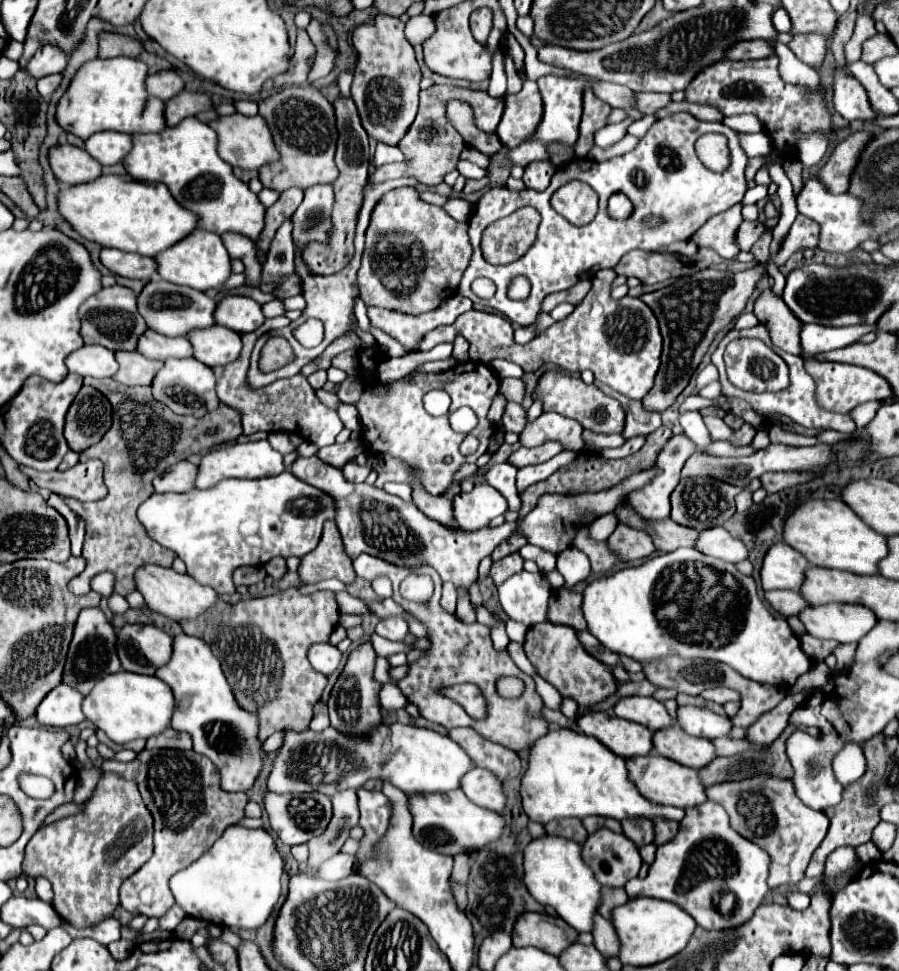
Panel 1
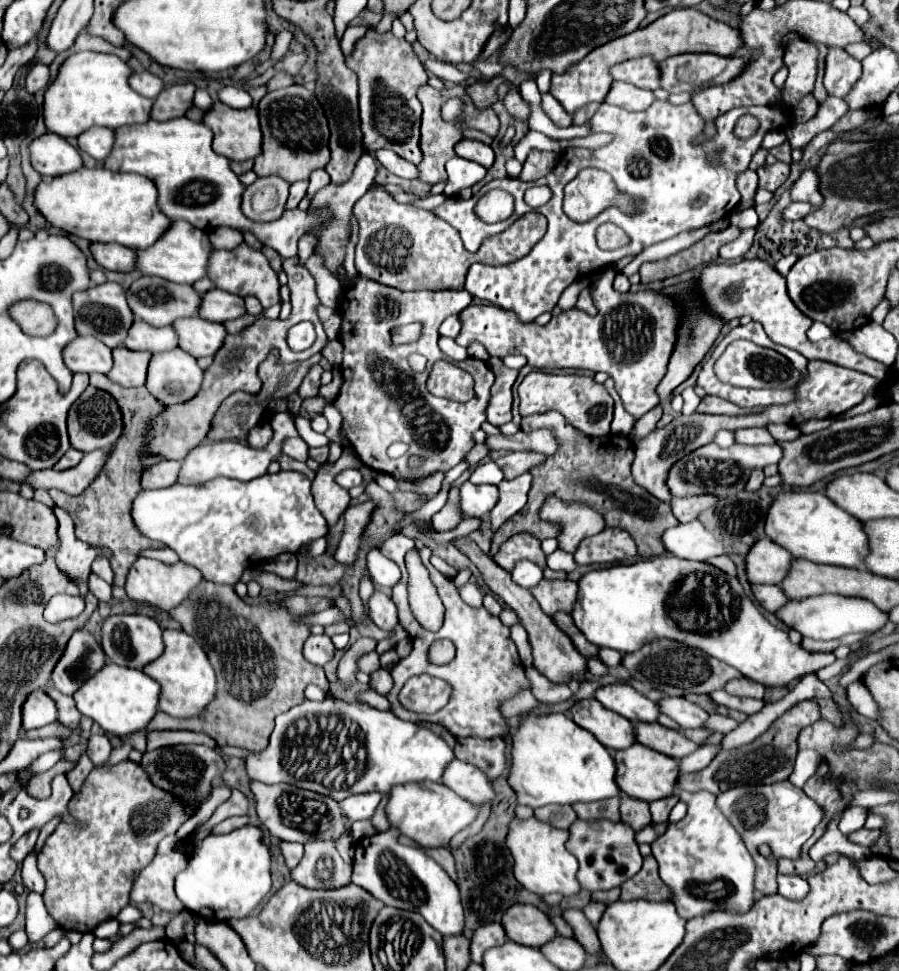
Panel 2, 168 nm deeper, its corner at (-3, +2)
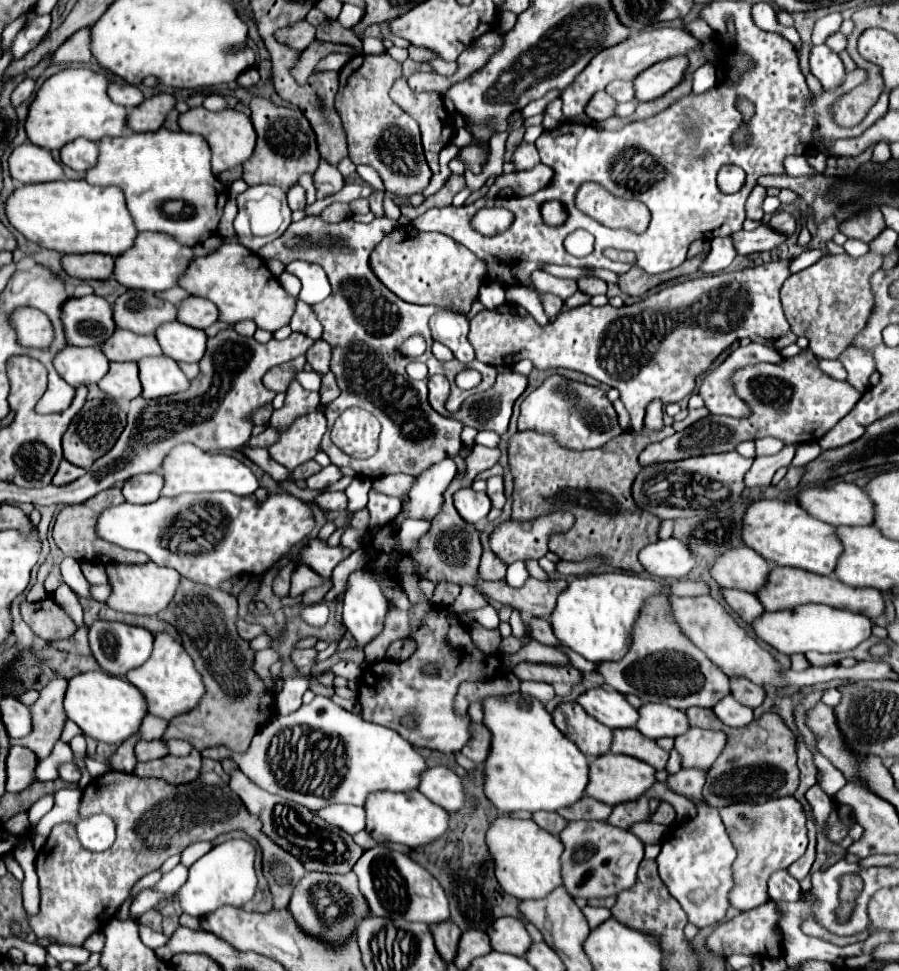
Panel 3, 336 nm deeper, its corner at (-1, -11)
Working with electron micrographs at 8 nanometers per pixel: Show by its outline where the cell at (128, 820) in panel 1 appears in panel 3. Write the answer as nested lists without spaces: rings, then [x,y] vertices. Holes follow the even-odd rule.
[[[110,771],[90,781],[82,791],[80,815],[106,813],[116,823],[116,841],[108,851],[94,853],[80,845],[76,827],[62,823],[52,829],[36,857],[40,911],[28,915],[30,929],[38,939],[54,939],[62,945],[82,945],[86,937],[110,921],[126,901],[132,887],[146,873],[156,871],[168,857],[182,853],[194,841],[212,841],[222,833],[240,829],[262,847],[262,871],[268,881],[274,909],[286,909],[296,883],[304,877],[304,865],[280,849],[262,831],[262,821],[246,811],[242,799],[216,773],[200,773],[190,783],[172,785],[162,779],[142,779],[132,773]]]

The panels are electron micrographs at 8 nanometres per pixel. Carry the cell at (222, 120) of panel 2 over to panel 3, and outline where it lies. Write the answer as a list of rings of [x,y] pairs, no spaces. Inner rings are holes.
[[[194,107],[194,109],[188,109],[186,113],[182,113],[178,117],[178,125],[180,125],[182,131],[200,133],[208,141],[208,145],[212,149],[212,173],[214,175],[220,175],[222,171],[244,163],[254,153],[256,131],[254,131],[254,125],[252,125],[250,117],[246,117],[240,111],[226,109],[226,111],[216,111],[214,113],[214,111],[206,111],[204,107]]]

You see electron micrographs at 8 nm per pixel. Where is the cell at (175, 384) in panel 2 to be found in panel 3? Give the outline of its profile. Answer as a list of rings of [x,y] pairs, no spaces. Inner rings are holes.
[[[166,355],[142,357],[138,361],[138,371],[142,381],[142,395],[146,399],[180,393],[180,389],[186,389],[188,385],[188,377],[180,371],[176,361]]]

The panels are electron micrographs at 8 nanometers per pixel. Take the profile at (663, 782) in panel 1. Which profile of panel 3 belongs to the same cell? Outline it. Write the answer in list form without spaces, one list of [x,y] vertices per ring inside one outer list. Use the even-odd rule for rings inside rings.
[[[606,753],[604,757],[596,757],[596,759],[590,761],[586,795],[594,797],[602,803],[608,803],[608,805],[618,805],[618,803],[634,801],[634,799],[642,797],[642,793],[646,793],[646,789],[650,789],[654,781],[656,781],[654,769],[650,765],[646,765],[644,761],[628,757],[628,755]]]

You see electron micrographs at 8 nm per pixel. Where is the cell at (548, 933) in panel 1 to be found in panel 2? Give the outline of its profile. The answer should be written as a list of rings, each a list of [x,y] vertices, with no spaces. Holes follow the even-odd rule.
[[[514,904],[504,914],[502,924],[510,940],[522,946],[542,948],[558,936],[552,920],[532,904]]]

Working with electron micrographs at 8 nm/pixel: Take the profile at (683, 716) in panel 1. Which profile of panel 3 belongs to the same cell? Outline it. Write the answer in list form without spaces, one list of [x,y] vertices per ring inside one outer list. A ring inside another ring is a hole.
[[[644,703],[638,709],[638,723],[636,729],[646,735],[648,739],[660,739],[660,737],[680,737],[686,733],[688,717],[684,711],[678,711],[674,707],[662,705],[662,703]]]

